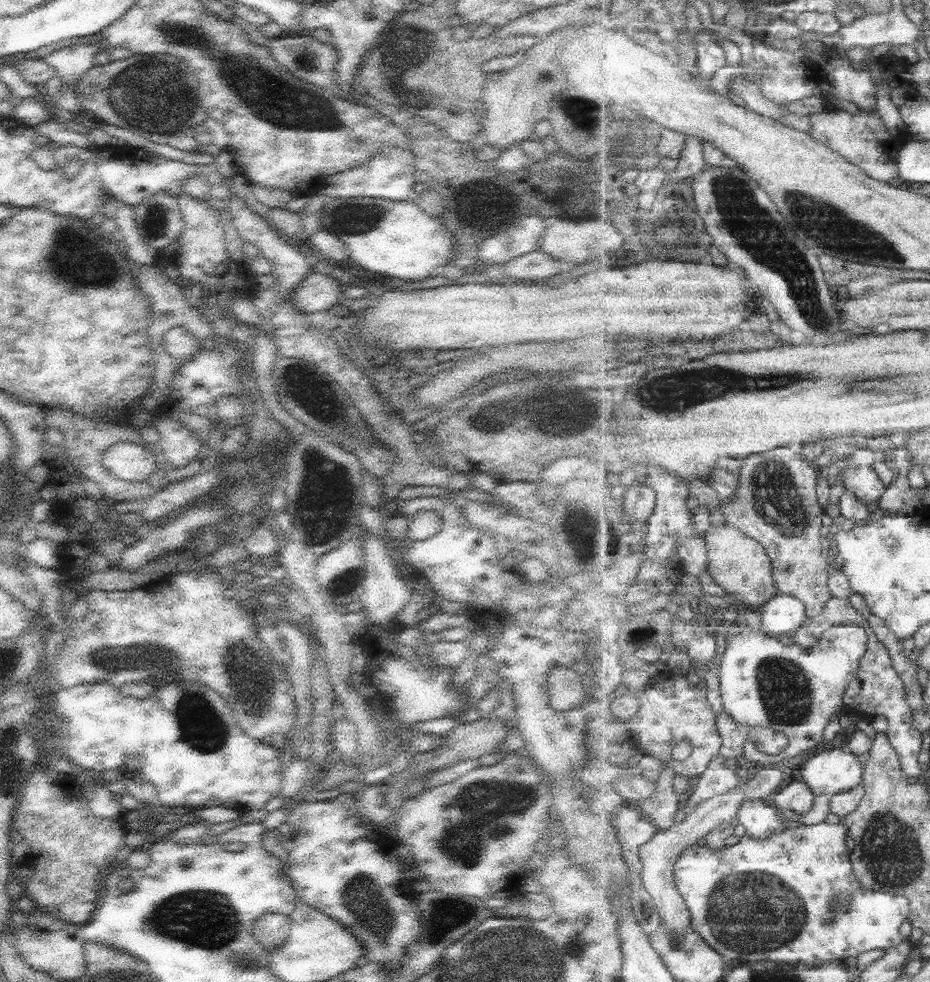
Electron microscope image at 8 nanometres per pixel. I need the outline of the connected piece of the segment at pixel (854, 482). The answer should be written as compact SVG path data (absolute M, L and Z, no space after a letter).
M848 456L842 461L837 461L839 465L845 465L845 462L852 463L844 469L843 486L844 490L851 491L863 502L871 504L877 502L886 492L886 484L879 478L879 475L873 470L872 464L853 461Z

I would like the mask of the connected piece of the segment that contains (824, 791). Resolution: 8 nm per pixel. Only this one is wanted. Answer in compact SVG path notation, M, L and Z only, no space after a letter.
M830 748L804 764L801 778L815 796L832 797L862 784L863 770L858 755L846 748Z

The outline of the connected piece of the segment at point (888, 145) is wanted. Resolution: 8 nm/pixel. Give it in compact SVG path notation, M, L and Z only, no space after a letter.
M830 107L810 115L813 138L825 143L831 150L837 151L852 163L860 166L871 178L881 182L898 182L898 150L906 141L905 136L890 136L876 110L860 111L852 114L841 109Z

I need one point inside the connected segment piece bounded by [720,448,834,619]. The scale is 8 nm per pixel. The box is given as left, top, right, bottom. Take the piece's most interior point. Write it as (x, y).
(776, 503)

